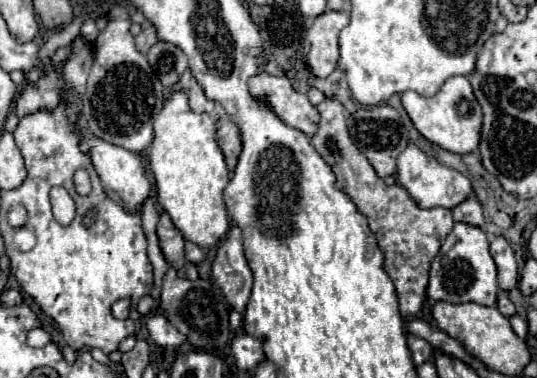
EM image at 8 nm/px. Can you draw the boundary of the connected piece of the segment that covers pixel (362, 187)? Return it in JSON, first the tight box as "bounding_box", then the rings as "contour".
{"bounding_box":[311,98,455,320],"contour":[[[325,98],[317,106],[317,110],[321,114],[319,132],[311,138],[311,144],[317,150],[317,154],[321,154],[321,158],[333,168],[339,188],[343,188],[343,192],[347,192],[353,198],[359,212],[363,212],[369,218],[371,232],[375,232],[379,248],[385,254],[385,272],[397,288],[401,316],[405,320],[407,316],[417,316],[427,300],[431,262],[455,224],[451,218],[451,210],[447,208],[423,210],[411,200],[411,196],[407,196],[407,190],[403,186],[399,184],[387,186],[385,180],[377,176],[369,160],[359,152],[359,148],[353,146],[345,124],[343,106],[335,98]]]}

